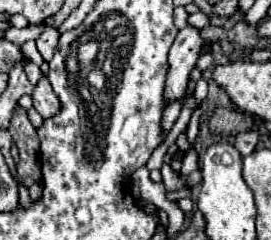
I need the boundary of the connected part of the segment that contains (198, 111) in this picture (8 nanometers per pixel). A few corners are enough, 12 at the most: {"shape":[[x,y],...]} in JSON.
{"shape":[[202,108],[192,113],[187,130],[187,140],[191,147],[199,132]]}

